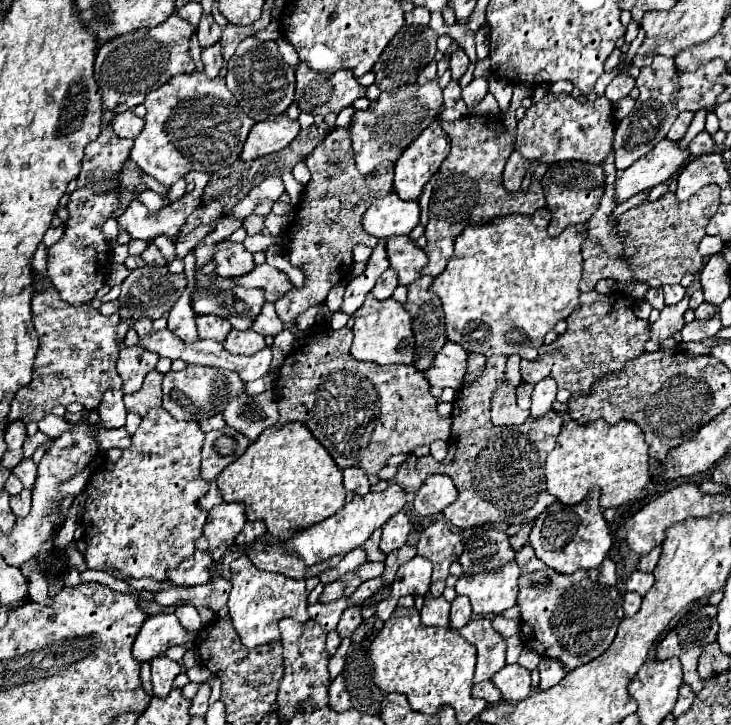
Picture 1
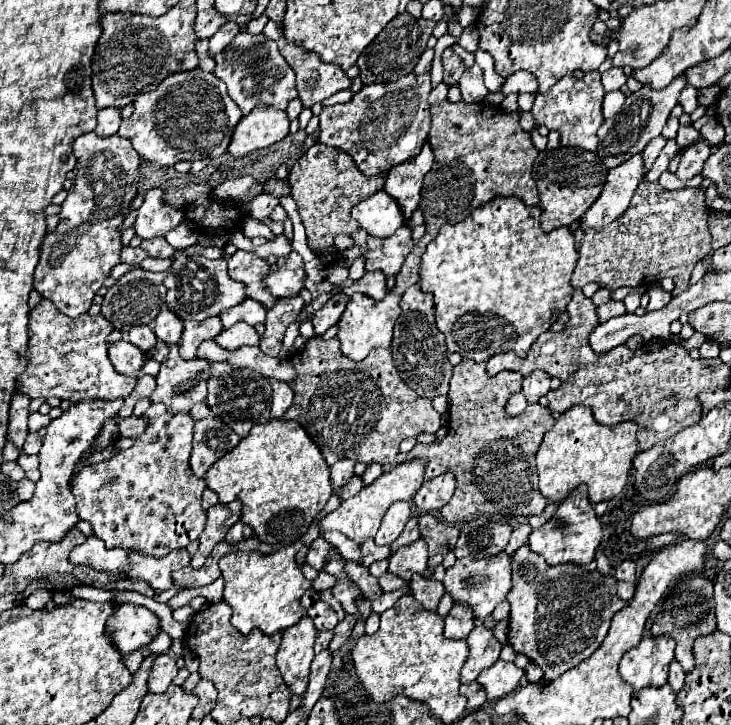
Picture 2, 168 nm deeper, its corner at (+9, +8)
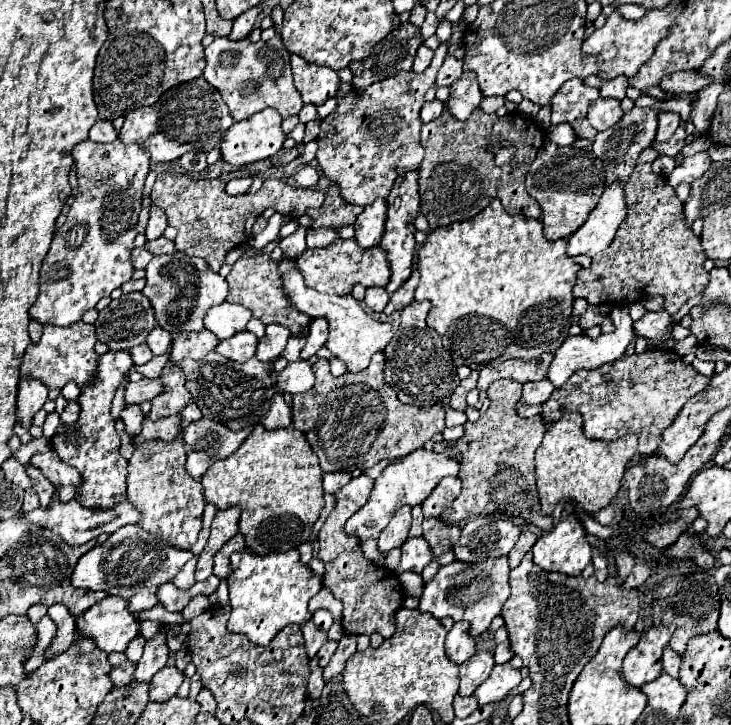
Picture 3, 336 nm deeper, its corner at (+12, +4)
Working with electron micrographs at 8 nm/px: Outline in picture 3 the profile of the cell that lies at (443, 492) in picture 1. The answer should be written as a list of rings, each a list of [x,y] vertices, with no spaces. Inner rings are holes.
[[[450,476],[440,480],[440,484],[432,490],[432,494],[422,502],[422,510],[426,518],[438,518],[460,494],[460,478]]]

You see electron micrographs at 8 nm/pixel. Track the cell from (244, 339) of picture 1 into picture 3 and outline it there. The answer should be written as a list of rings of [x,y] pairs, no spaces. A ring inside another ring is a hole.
[[[244,330],[244,332],[238,332],[236,336],[230,336],[228,340],[220,340],[216,346],[216,352],[226,356],[228,360],[246,362],[254,356],[256,346],[258,346],[258,338],[252,332]]]

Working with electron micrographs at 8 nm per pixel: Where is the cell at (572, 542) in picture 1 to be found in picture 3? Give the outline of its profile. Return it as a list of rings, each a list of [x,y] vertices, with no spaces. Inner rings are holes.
[[[566,504],[564,510],[562,510],[562,518],[558,522],[558,526],[548,532],[546,536],[540,536],[532,548],[532,554],[534,554],[534,562],[546,570],[546,572],[562,572],[562,574],[568,574],[568,576],[578,576],[592,560],[592,546],[588,542],[588,534],[582,526],[582,522],[578,520],[576,516],[576,510],[574,510],[574,504]]]

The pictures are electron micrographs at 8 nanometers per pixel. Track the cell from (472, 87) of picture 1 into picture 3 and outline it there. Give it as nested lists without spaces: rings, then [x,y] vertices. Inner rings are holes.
[[[464,72],[460,76],[460,80],[456,80],[450,86],[450,100],[446,102],[446,108],[458,118],[458,120],[466,120],[478,106],[480,100],[484,98],[478,84],[476,84],[476,76],[472,76],[472,72]]]

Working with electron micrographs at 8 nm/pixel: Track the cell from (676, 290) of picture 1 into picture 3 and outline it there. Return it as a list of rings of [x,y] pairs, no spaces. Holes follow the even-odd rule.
[[[664,308],[658,312],[646,312],[640,320],[634,322],[634,328],[638,336],[644,336],[648,340],[660,340],[660,342],[672,340],[670,314]]]

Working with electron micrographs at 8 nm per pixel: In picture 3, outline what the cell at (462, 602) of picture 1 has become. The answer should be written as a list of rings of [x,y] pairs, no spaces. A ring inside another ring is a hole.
[[[454,622],[452,630],[446,636],[446,654],[456,664],[462,664],[464,660],[468,660],[476,652],[474,638],[470,636],[468,630],[470,630],[468,624]]]

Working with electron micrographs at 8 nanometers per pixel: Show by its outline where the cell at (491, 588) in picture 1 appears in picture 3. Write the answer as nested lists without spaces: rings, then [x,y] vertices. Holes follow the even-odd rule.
[[[488,558],[478,564],[466,564],[454,560],[448,566],[440,566],[438,574],[424,584],[424,594],[420,598],[420,612],[428,612],[434,618],[444,618],[450,616],[456,622],[466,620],[470,622],[470,634],[478,636],[484,630],[488,630],[492,618],[500,614],[504,602],[510,596],[510,584],[508,584],[508,558]]]

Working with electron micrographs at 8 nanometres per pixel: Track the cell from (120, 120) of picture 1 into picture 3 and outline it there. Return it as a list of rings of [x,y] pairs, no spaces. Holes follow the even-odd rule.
[[[98,120],[90,128],[90,140],[94,140],[94,142],[112,142],[116,138],[118,138],[118,132],[112,126],[112,122],[108,122],[108,120]]]

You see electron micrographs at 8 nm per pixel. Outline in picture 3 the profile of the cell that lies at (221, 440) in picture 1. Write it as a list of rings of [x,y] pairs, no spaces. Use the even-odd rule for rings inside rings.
[[[202,418],[192,422],[184,430],[184,442],[188,444],[186,470],[194,480],[200,480],[202,474],[216,462],[234,454],[240,444],[248,438],[250,430],[232,432],[230,428]]]

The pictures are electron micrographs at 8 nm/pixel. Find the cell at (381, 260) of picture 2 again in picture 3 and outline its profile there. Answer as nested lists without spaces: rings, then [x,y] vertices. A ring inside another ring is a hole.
[[[336,240],[334,246],[328,248],[306,248],[304,254],[296,258],[298,268],[304,274],[304,282],[324,294],[344,296],[352,290],[352,284],[360,282],[362,286],[386,286],[390,282],[390,264],[384,248],[374,246],[362,250],[356,240]]]

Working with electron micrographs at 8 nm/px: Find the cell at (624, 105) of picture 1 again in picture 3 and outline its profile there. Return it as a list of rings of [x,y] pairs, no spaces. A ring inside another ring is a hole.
[[[598,98],[588,108],[588,120],[596,130],[608,130],[622,118],[622,114],[620,100],[612,98]]]

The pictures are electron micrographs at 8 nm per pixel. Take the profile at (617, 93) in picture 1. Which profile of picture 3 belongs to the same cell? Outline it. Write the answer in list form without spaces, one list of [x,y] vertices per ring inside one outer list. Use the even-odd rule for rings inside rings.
[[[616,76],[612,80],[606,80],[600,86],[600,96],[602,98],[616,98],[622,100],[626,96],[626,86],[628,86],[628,78],[626,76]]]

